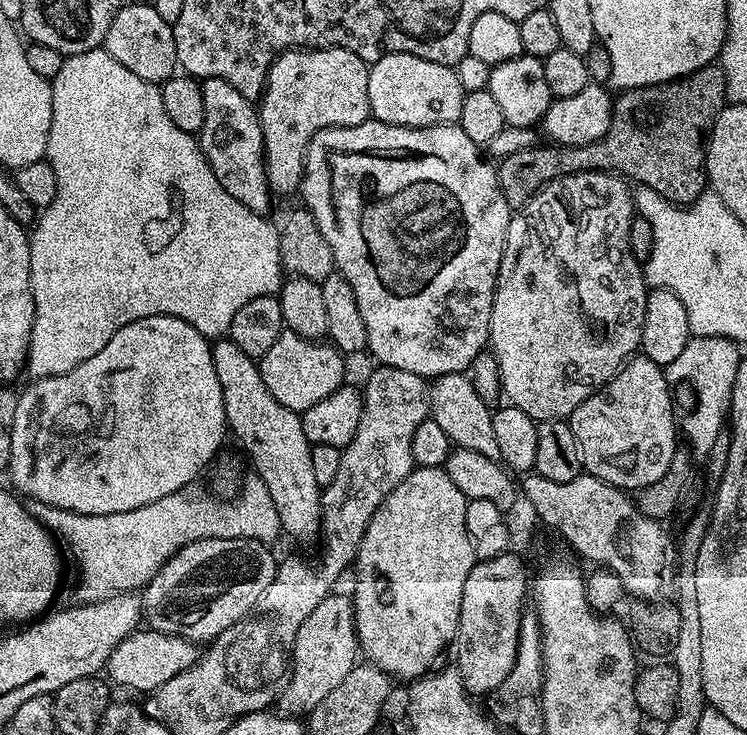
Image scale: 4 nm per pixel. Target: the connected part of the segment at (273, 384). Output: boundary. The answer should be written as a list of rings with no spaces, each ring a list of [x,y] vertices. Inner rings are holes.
[[[290,331],[280,333],[278,342],[266,350],[266,354],[259,357],[258,363],[262,382],[266,382],[266,390],[286,406],[286,410],[294,410],[303,414],[322,402],[322,398],[330,398],[334,390],[338,390],[345,383],[344,380],[345,357],[337,352],[328,342],[307,340]]]

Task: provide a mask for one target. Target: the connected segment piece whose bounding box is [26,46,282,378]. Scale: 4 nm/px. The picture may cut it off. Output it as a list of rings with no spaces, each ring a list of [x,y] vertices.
[[[91,48],[88,52],[82,54],[74,54],[65,59],[62,70],[58,70],[58,74],[51,80],[52,85],[52,121],[50,122],[50,138],[48,139],[48,150],[46,159],[48,165],[54,170],[54,178],[56,179],[56,193],[54,194],[54,202],[50,202],[48,208],[43,209],[39,213],[38,219],[35,221],[34,227],[31,229],[28,245],[30,246],[30,286],[34,294],[34,326],[30,334],[30,346],[28,347],[28,359],[26,361],[27,371],[33,372],[33,377],[43,378],[45,376],[57,376],[63,372],[74,370],[78,366],[82,366],[82,362],[86,362],[86,358],[94,358],[94,354],[98,354],[98,350],[102,350],[102,346],[106,346],[106,342],[110,342],[110,338],[114,338],[114,334],[118,334],[118,330],[122,330],[122,326],[130,326],[130,322],[138,322],[138,318],[150,318],[151,316],[173,316],[174,318],[182,318],[186,322],[190,322],[190,326],[194,326],[194,330],[199,332],[202,330],[202,314],[198,314],[198,306],[204,304],[204,292],[208,290],[218,290],[220,284],[230,284],[234,286],[234,290],[238,292],[248,292],[248,294],[256,294],[256,298],[263,296],[276,296],[282,287],[282,269],[280,267],[280,230],[279,227],[265,218],[261,213],[250,210],[246,206],[242,206],[242,202],[238,202],[238,198],[233,198],[231,194],[226,194],[226,190],[222,190],[222,182],[218,182],[218,178],[214,178],[214,170],[210,170],[210,162],[206,162],[204,152],[200,148],[199,139],[193,133],[182,130],[179,126],[174,126],[174,122],[170,119],[170,114],[166,114],[166,105],[162,103],[162,94],[160,93],[159,84],[151,84],[142,78],[138,78],[138,74],[126,70],[126,66],[122,66],[122,62],[118,62],[118,58],[114,58],[105,48]]]

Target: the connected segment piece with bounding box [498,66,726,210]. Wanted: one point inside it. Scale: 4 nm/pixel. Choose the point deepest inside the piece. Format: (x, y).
(657, 138)

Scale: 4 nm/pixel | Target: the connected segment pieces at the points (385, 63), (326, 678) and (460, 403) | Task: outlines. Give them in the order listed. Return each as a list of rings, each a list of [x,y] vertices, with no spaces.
[[[387,52],[380,60],[375,61],[368,69],[368,89],[370,90],[371,119],[381,120],[394,126],[429,128],[435,124],[454,124],[459,121],[462,114],[465,91],[462,82],[458,82],[455,67],[430,62],[414,54]]]
[[[336,595],[322,598],[322,602],[310,610],[306,622],[298,626],[290,653],[290,679],[278,696],[279,711],[289,717],[300,718],[316,709],[318,702],[322,702],[357,663],[356,616],[352,612],[352,602],[347,595]]]
[[[455,372],[435,377],[426,393],[431,420],[442,426],[442,430],[456,448],[474,450],[486,458],[499,461],[498,441],[494,439],[493,409],[489,401],[484,400],[478,390],[474,390],[471,379],[465,373]]]

